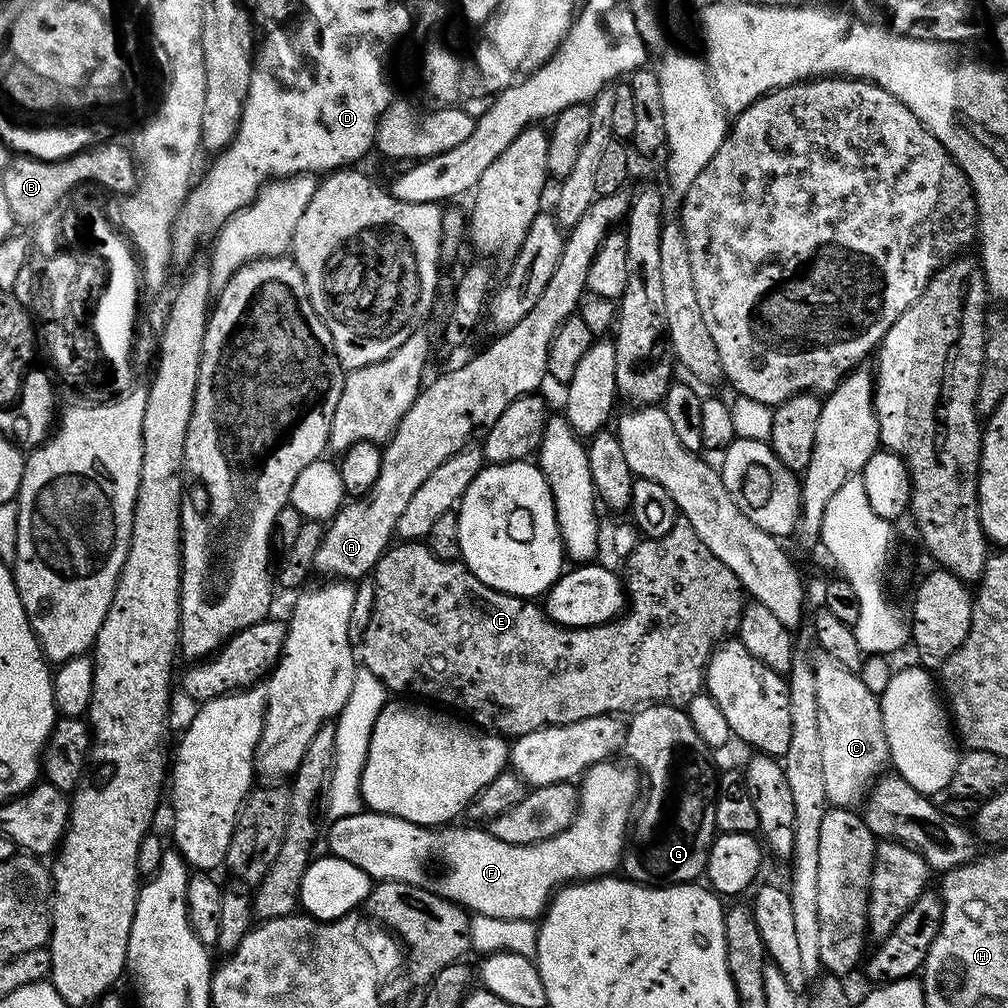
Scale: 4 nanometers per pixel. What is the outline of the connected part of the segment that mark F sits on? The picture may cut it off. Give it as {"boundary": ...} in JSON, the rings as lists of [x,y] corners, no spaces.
{"boundary":[[[611,759],[602,760],[579,777],[574,818],[564,830],[537,844],[502,842],[480,826],[425,826],[406,822],[406,818],[361,810],[327,825],[327,851],[338,858],[346,858],[346,862],[354,862],[354,866],[358,866],[358,870],[366,870],[366,874],[371,876],[373,881],[397,880],[421,886],[429,883],[428,864],[440,860],[444,869],[441,870],[436,884],[434,883],[434,888],[447,900],[453,900],[461,908],[478,916],[535,921],[543,917],[554,893],[561,886],[569,882],[595,880],[615,873],[621,867],[626,837],[630,832],[630,821],[638,804],[638,793],[642,784],[641,781],[640,784],[636,781],[638,772],[635,767],[627,763],[612,763]]]}

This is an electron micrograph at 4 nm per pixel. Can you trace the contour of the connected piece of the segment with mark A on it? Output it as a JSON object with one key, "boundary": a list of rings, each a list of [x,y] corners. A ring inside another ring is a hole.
{"boundary":[[[624,190],[597,196],[586,210],[586,214],[578,218],[573,228],[567,229],[558,266],[554,266],[550,282],[546,282],[546,288],[542,290],[542,294],[538,294],[538,302],[534,302],[531,310],[521,320],[514,322],[514,326],[499,333],[495,337],[497,340],[490,341],[473,360],[466,361],[461,368],[456,368],[453,372],[442,373],[437,380],[427,381],[426,387],[416,395],[410,410],[406,410],[406,414],[392,431],[392,437],[383,445],[380,454],[380,473],[374,486],[370,486],[365,496],[349,499],[325,527],[322,546],[318,546],[316,555],[314,568],[317,573],[329,572],[329,577],[343,578],[349,582],[367,577],[375,569],[380,555],[388,551],[390,541],[396,533],[398,518],[402,518],[402,513],[406,511],[406,502],[410,502],[414,490],[418,490],[418,486],[422,486],[422,482],[426,482],[426,478],[430,478],[430,474],[438,470],[438,466],[442,466],[446,458],[461,452],[471,441],[468,439],[479,428],[480,432],[492,425],[506,410],[506,406],[510,406],[515,399],[537,391],[536,387],[548,376],[548,346],[562,322],[566,322],[569,316],[579,309],[581,299],[586,292],[584,286],[586,270],[590,268],[590,262],[598,252],[598,246],[604,237],[627,217],[629,199],[629,193]]]}

